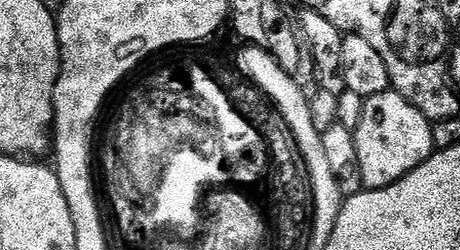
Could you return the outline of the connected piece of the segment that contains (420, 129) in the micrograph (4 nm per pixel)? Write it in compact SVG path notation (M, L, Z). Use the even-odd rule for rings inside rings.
M395 90L374 94L363 101L360 121L354 124L358 166L364 188L385 188L426 162L434 151L433 121L427 120L410 101Z

